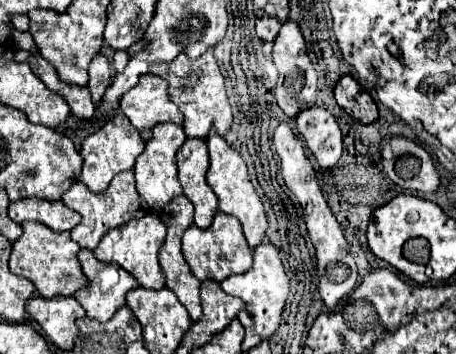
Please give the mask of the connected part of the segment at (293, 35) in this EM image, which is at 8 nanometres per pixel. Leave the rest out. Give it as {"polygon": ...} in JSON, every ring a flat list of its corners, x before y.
{"polygon":[[287,21,273,45,273,63,279,71,279,79,275,85,275,99,277,105,283,109,283,113,289,119,295,119,301,111,309,109,315,105,315,91,317,91,317,71,313,69,309,57,307,57,307,47,305,47,305,39,299,31,297,23]]}

